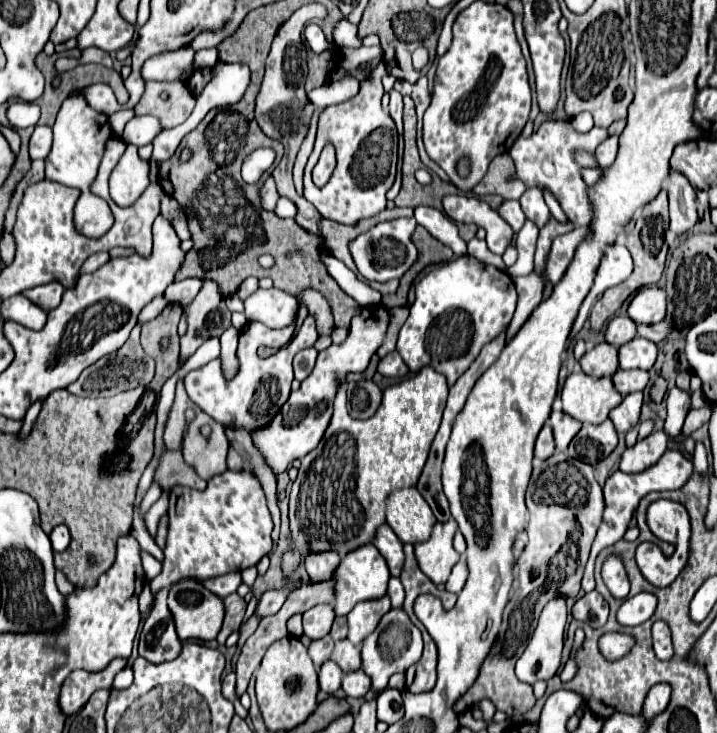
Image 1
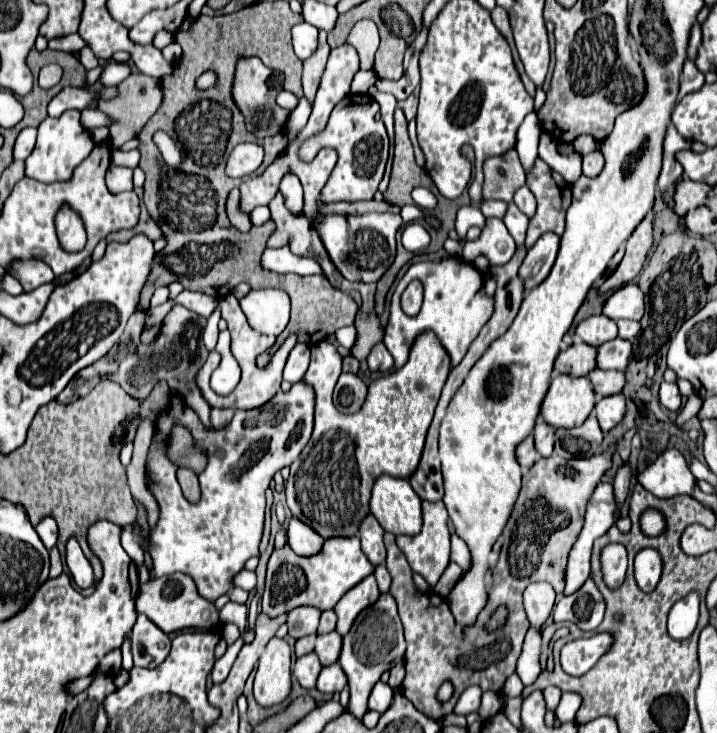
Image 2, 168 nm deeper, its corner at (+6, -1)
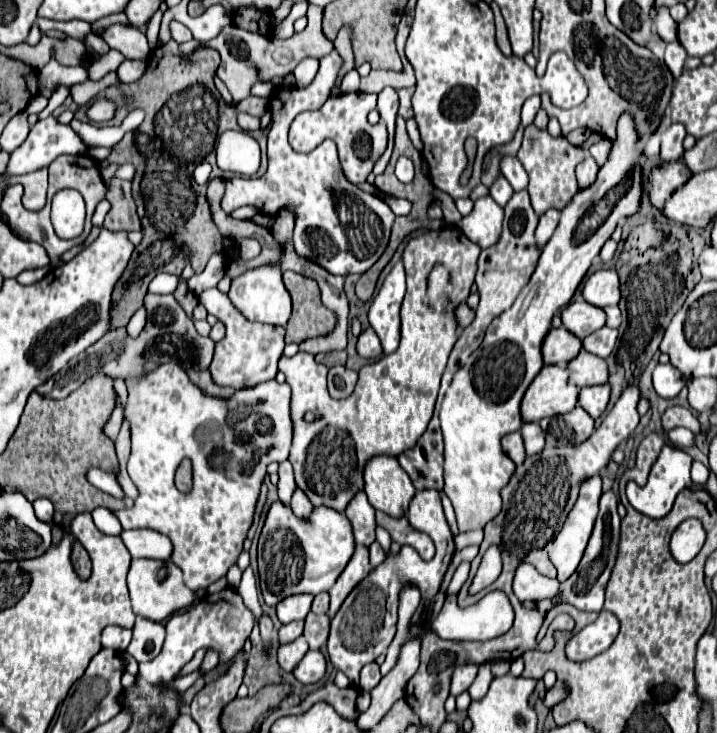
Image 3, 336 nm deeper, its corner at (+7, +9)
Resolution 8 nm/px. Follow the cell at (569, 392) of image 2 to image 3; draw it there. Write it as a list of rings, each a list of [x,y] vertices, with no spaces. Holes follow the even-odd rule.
[[[544,366],[522,400],[522,420],[538,422],[546,416],[566,414],[576,408],[580,390],[568,380],[564,366]]]

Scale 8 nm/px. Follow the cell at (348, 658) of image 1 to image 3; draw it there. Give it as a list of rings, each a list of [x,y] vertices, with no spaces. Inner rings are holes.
[[[308,614],[304,636],[310,644],[310,650],[320,650],[326,646],[330,634],[330,616],[328,614]]]

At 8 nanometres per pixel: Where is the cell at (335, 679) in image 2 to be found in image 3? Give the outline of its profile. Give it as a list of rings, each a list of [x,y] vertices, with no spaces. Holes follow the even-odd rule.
[[[310,650],[302,658],[300,666],[296,666],[296,670],[294,670],[294,676],[302,684],[316,684],[324,678],[324,674],[326,674],[326,656],[322,652],[314,652],[314,650]]]

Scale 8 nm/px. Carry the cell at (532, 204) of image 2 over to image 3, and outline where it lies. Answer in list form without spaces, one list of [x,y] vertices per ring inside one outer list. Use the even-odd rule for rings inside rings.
[[[504,158],[504,162],[502,162],[500,168],[502,168],[504,178],[510,182],[510,186],[512,186],[516,192],[528,188],[528,174],[526,174],[526,170],[520,166],[518,158]]]

